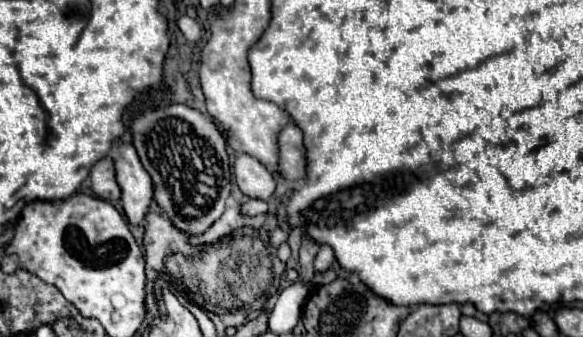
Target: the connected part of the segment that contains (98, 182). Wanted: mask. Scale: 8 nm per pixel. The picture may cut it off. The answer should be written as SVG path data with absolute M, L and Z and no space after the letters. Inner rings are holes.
M104 156L98 160L90 170L92 180L92 192L104 200L118 200L120 198L120 186L114 178L114 162L110 156Z

